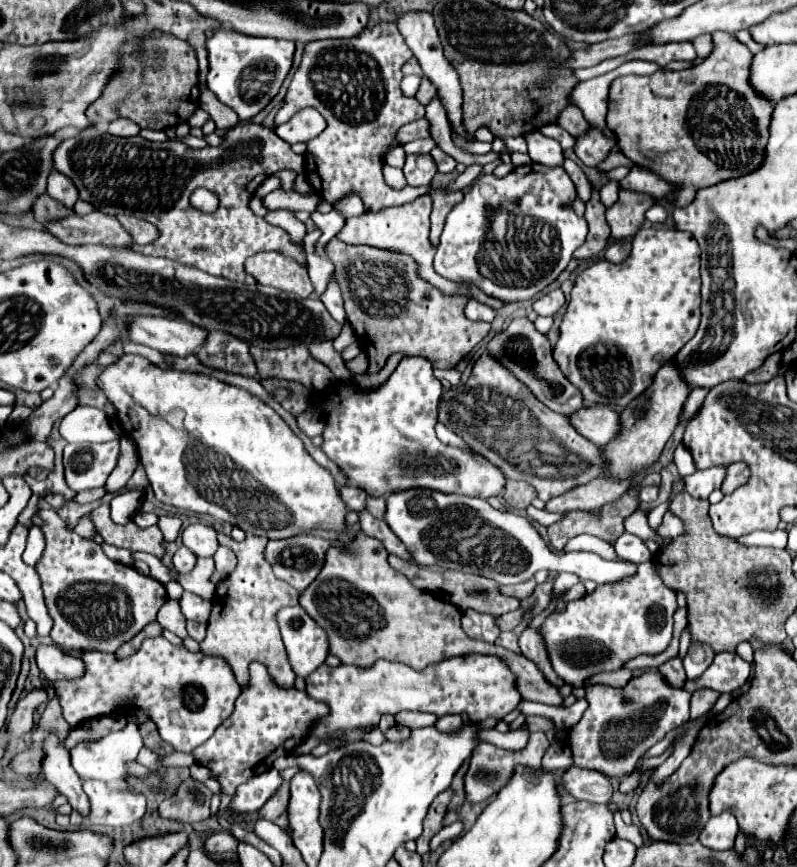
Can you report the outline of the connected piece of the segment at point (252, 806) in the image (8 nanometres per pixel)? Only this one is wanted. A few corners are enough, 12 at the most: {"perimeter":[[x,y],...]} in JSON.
{"perimeter":[[270,769],[238,787],[234,813],[254,813],[276,793],[282,777]]}

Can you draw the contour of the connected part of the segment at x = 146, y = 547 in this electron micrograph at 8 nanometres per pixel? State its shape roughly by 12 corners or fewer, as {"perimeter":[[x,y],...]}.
{"perimeter":[[109,504],[90,518],[106,543],[162,557],[158,527],[140,529],[134,521],[118,525]]}

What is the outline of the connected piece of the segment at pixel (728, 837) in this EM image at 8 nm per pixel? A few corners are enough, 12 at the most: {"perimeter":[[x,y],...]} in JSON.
{"perimeter":[[728,811],[704,825],[698,841],[716,851],[732,849],[738,829]]}

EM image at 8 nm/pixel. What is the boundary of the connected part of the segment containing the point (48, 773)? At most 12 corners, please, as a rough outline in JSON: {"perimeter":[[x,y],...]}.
{"perimeter":[[56,737],[46,741],[44,779],[88,815],[90,803],[70,753]]}

